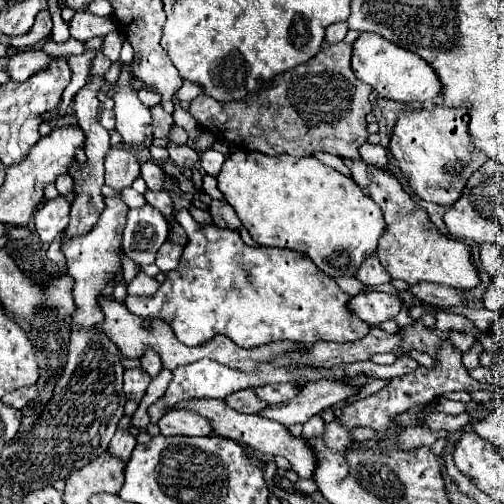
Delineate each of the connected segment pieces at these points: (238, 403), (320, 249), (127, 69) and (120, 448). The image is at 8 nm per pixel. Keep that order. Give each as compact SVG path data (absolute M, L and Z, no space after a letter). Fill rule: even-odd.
M252 389L238 391L238 393L230 395L230 399L226 397L226 403L228 403L232 409L236 409L236 411L240 411L240 413L250 413L250 415L264 411L264 407L268 405L268 403L262 403L262 399L258 399L258 395L254 395Z
M238 149L226 159L216 179L224 199L234 207L254 241L260 245L304 251L328 277L354 277L364 259L376 251L378 239L384 233L382 211L376 207L376 203L366 197L352 179L344 177L332 167L326 167L316 157L270 157L258 151Z
M132 63L124 65L120 79L116 83L118 91L114 95L114 113L116 113L116 129L120 131L124 143L142 143L146 135L152 133L152 117L150 111L140 103L134 87L128 83L132 79Z
M124 415L124 419L122 419L118 425L120 425L120 427L118 427L114 439L110 441L108 451L110 451L112 455L120 457L120 459L126 463L128 457L130 457L130 453L132 453L132 449L134 449L134 445L136 445L136 437L128 433L128 429L132 427L132 417Z

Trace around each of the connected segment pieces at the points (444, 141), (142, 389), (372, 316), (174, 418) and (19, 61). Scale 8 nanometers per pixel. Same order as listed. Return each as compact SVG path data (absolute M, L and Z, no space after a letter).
M436 105L430 109L404 109L392 129L388 143L402 175L408 179L410 189L424 201L438 205L454 205L460 197L468 177L480 169L486 155L470 143L468 109Z
M132 367L124 371L124 393L128 399L140 401L146 393L148 383L152 381L150 375L146 375L146 371L142 371L142 367Z
M368 291L368 293L358 293L350 301L350 309L368 325L380 325L398 315L398 311L402 309L402 301L388 293Z
M172 409L158 421L162 435L214 435L210 419L190 411L190 409Z
M32 49L32 51L24 51L24 53L18 53L18 55L10 57L4 71L10 75L10 79L24 81L30 75L34 75L36 71L46 69L48 63L50 63L50 57L44 51Z

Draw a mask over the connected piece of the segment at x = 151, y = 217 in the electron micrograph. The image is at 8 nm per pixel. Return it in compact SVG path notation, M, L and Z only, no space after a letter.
M150 205L130 209L124 229L122 251L138 265L150 265L156 259L158 249L168 237L168 223Z

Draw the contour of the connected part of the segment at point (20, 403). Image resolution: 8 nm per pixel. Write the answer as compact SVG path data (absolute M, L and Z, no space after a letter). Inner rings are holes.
M30 385L30 387L20 387L18 391L6 393L6 395L2 397L2 401L4 401L6 405L14 407L14 409L22 409L22 407L26 407L26 405L34 399L34 395L36 395L36 387Z

